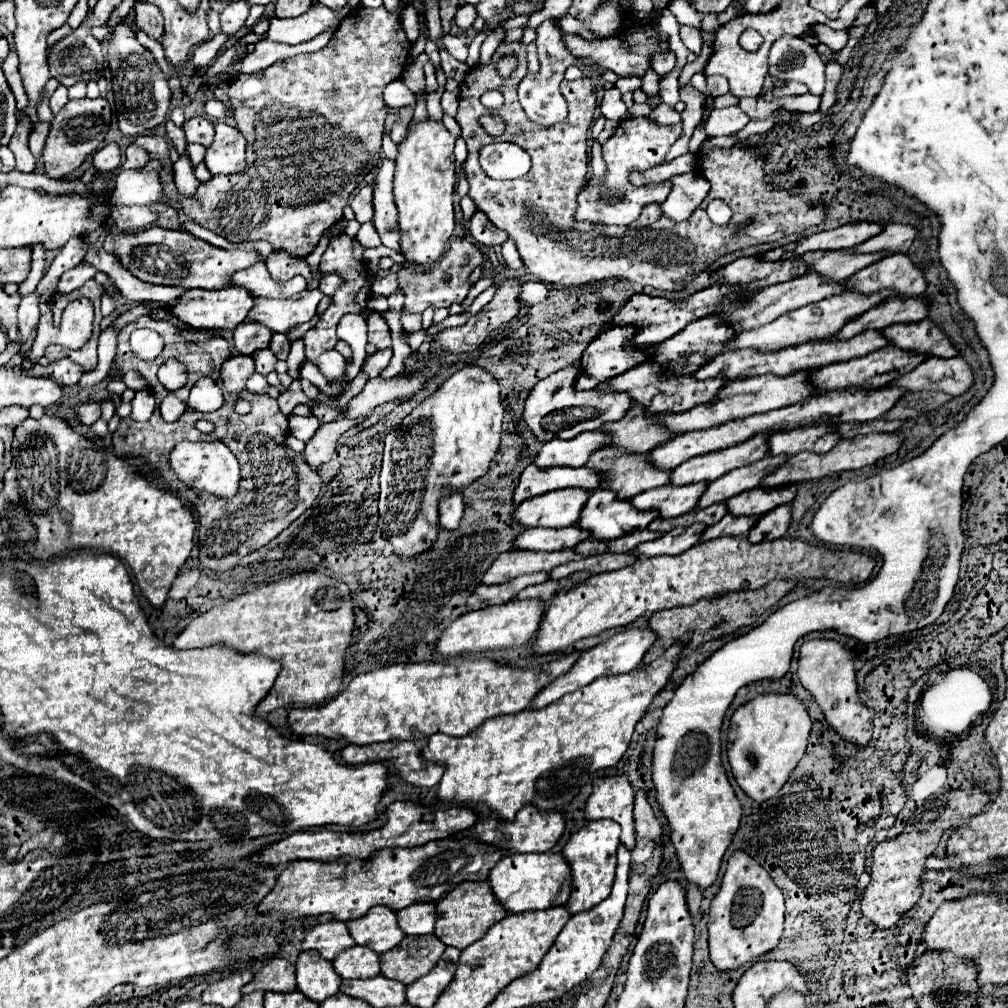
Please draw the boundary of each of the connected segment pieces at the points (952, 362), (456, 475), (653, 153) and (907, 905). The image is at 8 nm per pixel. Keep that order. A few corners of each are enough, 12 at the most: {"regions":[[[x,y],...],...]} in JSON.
{"regions":[[[929,356],[889,386],[961,396],[973,370],[961,358]],[[447,378],[385,438],[379,530],[427,552],[499,452],[499,384]],[[625,118],[603,144],[601,186],[583,186],[577,220],[629,226],[671,182],[635,188],[683,126]],[[979,786],[925,802],[873,850],[863,916],[895,926],[943,832],[989,802]]]}

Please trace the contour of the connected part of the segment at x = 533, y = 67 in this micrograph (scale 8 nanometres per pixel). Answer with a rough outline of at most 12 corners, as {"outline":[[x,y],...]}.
{"outline":[[536,45],[526,46],[528,71],[536,73],[540,69]]}

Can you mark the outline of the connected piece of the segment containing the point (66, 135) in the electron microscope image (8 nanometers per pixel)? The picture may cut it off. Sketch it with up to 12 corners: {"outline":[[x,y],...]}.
{"outline":[[105,98],[69,100],[53,118],[43,162],[63,178],[99,150]]}

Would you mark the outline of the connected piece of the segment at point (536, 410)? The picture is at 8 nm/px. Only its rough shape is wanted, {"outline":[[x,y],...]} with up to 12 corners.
{"outline":[[581,366],[543,378],[525,400],[541,440],[621,420],[627,392],[575,390]]}

